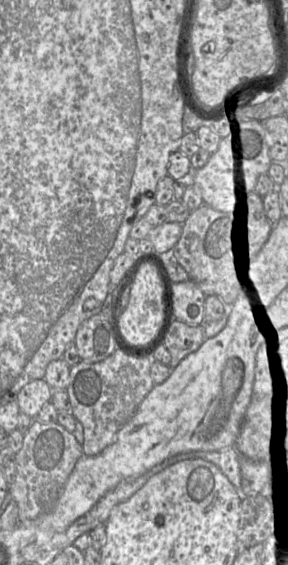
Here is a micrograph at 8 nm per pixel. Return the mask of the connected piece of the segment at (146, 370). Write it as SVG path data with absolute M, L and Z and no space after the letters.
M120 350L100 362L85 362L70 367L70 376L66 388L71 413L83 427L83 455L93 456L102 452L114 440L119 429L132 417L139 404L155 386L150 375L151 358L138 359L128 356Z

